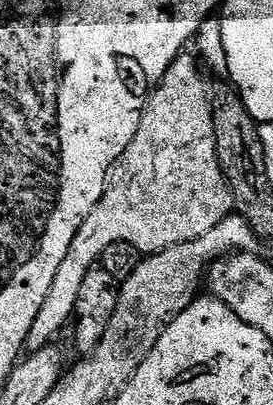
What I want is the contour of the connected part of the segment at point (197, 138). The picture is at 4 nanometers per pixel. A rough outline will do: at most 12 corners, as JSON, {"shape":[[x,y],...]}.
{"shape":[[180,54],[152,88],[27,335],[36,354],[118,243],[142,255],[233,212],[210,90]]}

